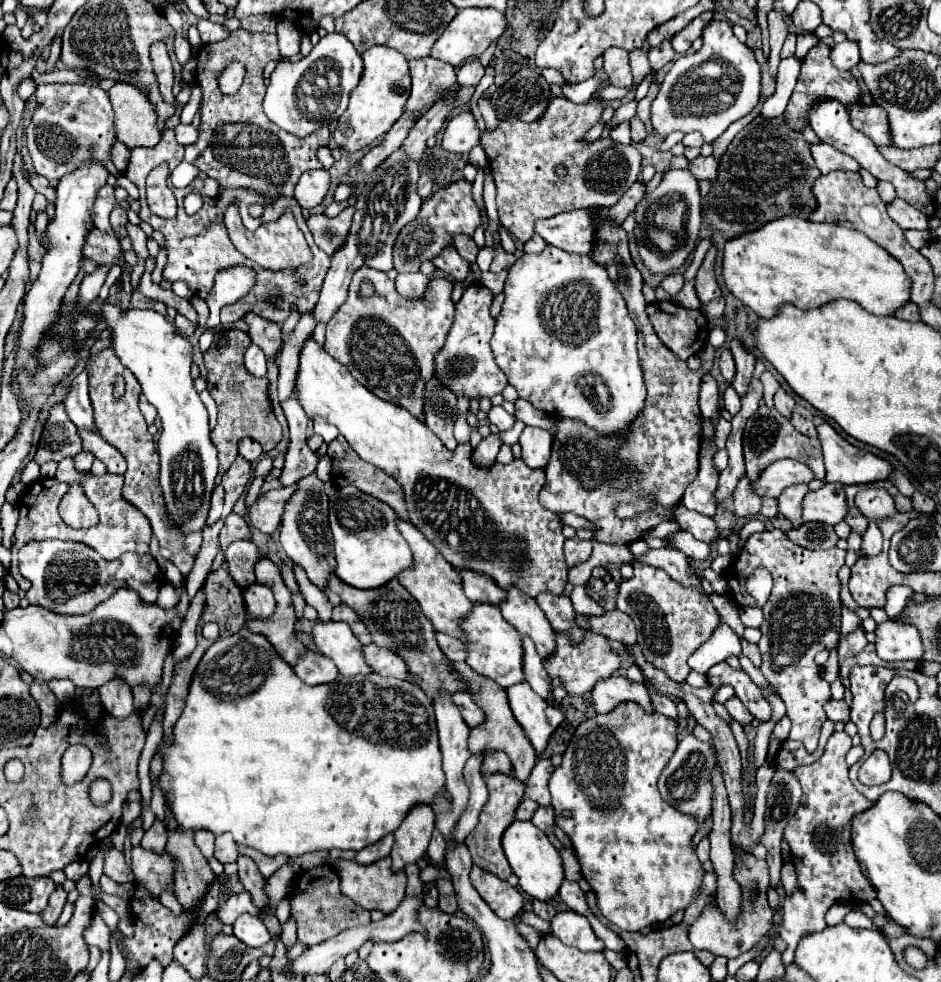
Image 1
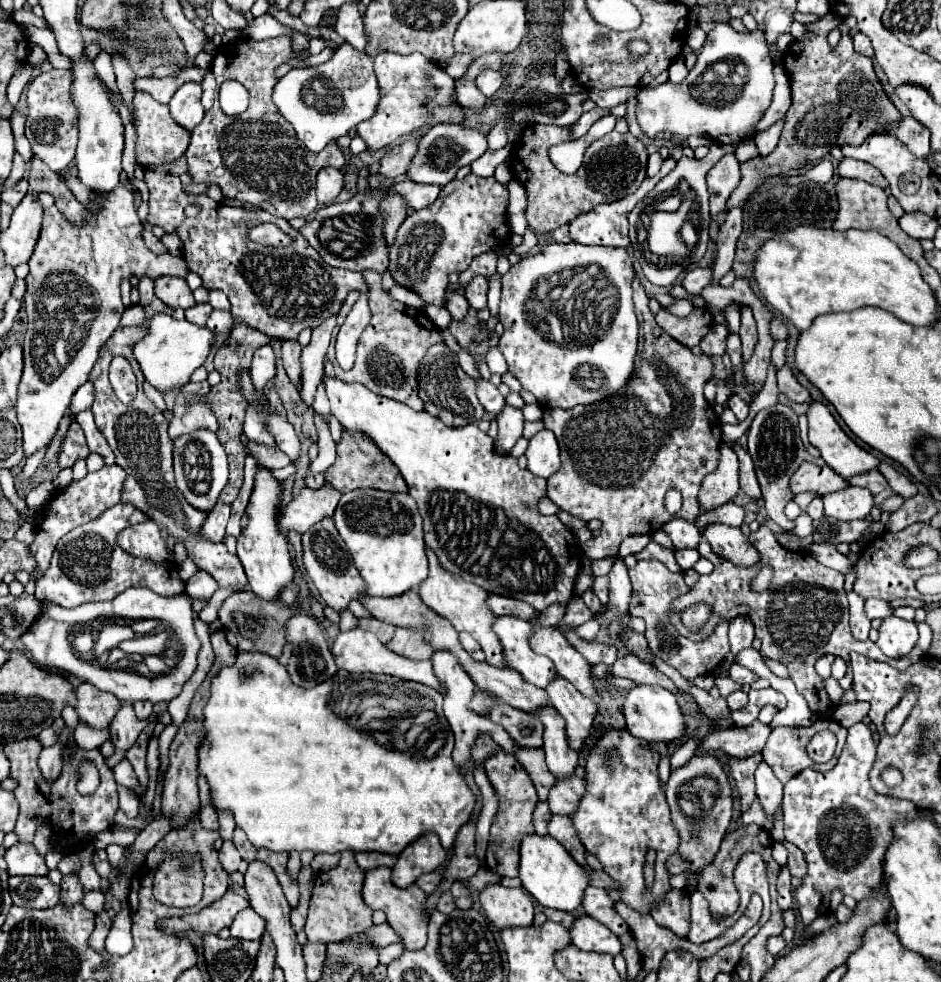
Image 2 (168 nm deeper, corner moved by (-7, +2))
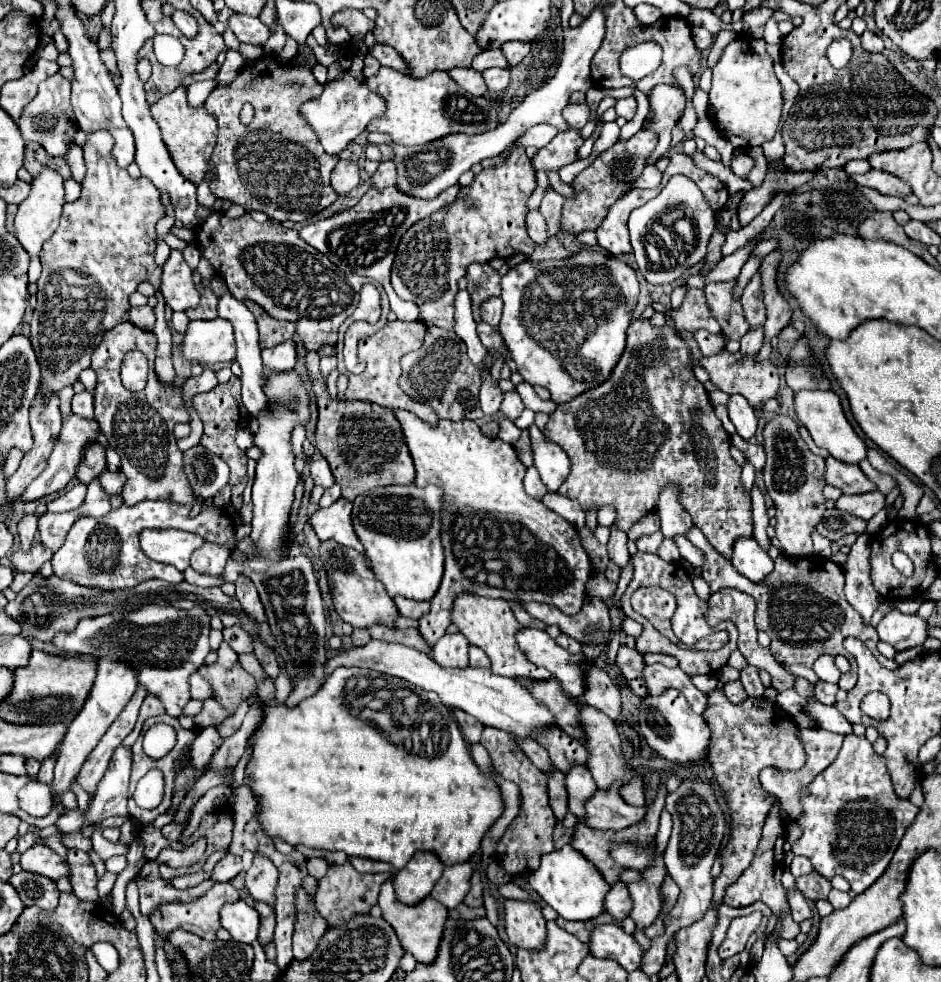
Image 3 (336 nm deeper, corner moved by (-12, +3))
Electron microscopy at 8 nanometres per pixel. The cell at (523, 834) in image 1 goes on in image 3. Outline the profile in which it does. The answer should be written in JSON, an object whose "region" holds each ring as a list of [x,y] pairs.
{"region":[[[569,844],[541,858],[539,870],[529,874],[529,886],[565,920],[591,920],[603,914],[603,900],[611,890],[603,880],[603,874],[599,874],[591,862],[583,860],[583,856],[579,856]]]}

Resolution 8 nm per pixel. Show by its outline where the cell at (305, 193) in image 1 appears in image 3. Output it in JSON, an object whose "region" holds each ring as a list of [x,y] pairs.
{"region":[[[339,160],[331,174],[331,184],[337,194],[349,194],[355,186],[359,186],[359,166],[351,160]]]}

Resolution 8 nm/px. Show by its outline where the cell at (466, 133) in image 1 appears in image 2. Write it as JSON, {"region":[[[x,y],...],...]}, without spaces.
{"region":[[[458,81],[458,103],[466,109],[472,109],[474,113],[480,113],[484,109],[486,97],[476,89],[474,83],[466,83],[466,81]]]}

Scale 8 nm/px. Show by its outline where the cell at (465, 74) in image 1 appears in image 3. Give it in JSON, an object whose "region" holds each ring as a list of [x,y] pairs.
{"region":[[[487,68],[487,72],[483,72],[483,80],[487,84],[489,90],[497,92],[497,90],[505,90],[509,84],[509,70],[503,68]]]}

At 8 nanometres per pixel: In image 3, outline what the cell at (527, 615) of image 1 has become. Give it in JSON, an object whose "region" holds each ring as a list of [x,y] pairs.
{"region":[[[589,668],[587,672],[587,692],[583,696],[583,702],[595,708],[601,708],[603,714],[607,714],[613,722],[621,716],[621,694],[619,688],[613,684],[613,680],[603,672],[601,668]]]}

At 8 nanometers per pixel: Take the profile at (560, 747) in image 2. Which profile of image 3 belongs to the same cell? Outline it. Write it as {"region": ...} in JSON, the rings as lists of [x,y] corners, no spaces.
{"region":[[[571,766],[567,774],[567,792],[569,792],[569,812],[577,816],[583,824],[583,804],[597,792],[591,772],[585,766]]]}

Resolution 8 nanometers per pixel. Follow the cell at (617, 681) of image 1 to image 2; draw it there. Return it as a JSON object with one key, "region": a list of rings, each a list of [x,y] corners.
{"region":[[[636,685],[626,693],[624,699],[624,719],[626,719],[626,729],[634,737],[640,737],[646,743],[668,743],[668,741],[678,741],[684,737],[684,715],[678,707],[678,699],[664,687],[660,685]]]}

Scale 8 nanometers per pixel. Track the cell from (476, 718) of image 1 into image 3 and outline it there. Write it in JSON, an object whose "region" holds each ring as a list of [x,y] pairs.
{"region":[[[551,728],[545,734],[541,734],[537,738],[537,742],[547,748],[555,768],[559,768],[563,774],[567,774],[567,768],[571,764],[587,766],[587,748],[583,748],[583,744],[579,740],[573,740],[559,728]]]}

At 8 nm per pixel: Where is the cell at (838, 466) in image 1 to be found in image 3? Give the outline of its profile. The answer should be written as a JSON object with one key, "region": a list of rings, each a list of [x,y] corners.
{"region":[[[799,390],[799,392],[795,392],[795,412],[797,412],[799,422],[809,430],[815,444],[829,450],[829,454],[833,458],[849,462],[849,464],[859,464],[863,458],[867,458],[867,446],[855,434],[853,426],[845,418],[841,400],[835,392],[831,392],[831,390],[827,390],[827,392],[825,390]]]}

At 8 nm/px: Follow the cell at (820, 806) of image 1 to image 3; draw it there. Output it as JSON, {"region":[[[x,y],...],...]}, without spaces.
{"region":[[[847,736],[835,762],[803,790],[803,836],[793,842],[793,854],[811,860],[825,878],[843,876],[851,888],[865,892],[889,866],[905,830],[919,808],[895,796],[885,758],[875,754],[865,736]]]}

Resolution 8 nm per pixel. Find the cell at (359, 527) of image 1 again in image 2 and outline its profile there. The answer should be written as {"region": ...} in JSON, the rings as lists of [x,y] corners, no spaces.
{"region":[[[356,489],[344,493],[334,523],[348,545],[356,569],[366,581],[366,593],[372,597],[394,597],[416,589],[428,577],[428,559],[424,553],[422,517],[416,501],[406,493],[386,493],[376,489]]]}

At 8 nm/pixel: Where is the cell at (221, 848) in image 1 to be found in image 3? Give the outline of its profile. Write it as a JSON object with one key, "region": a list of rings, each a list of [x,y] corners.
{"region":[[[225,854],[225,856],[217,862],[217,866],[213,868],[211,880],[213,880],[213,882],[229,882],[229,880],[233,880],[241,870],[243,870],[241,858],[239,858],[239,856],[233,856],[233,854]]]}

